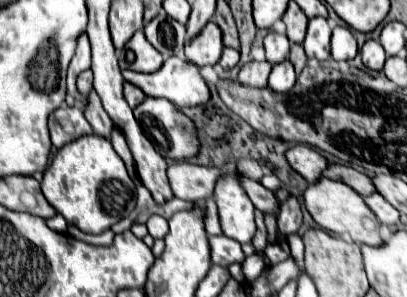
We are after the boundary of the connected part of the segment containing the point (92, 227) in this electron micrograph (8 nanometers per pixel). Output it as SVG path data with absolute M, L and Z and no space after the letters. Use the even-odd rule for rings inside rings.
M87 134L65 144L45 170L41 190L49 204L63 214L69 224L75 224L87 234L101 234L129 216L135 208L135 184L129 178L123 160L113 150L111 142L97 134Z

